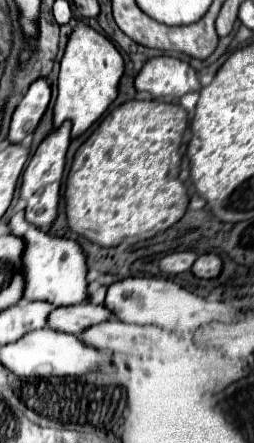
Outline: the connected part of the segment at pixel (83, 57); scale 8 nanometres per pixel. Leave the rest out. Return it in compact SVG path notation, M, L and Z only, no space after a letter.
M75 16L75 28L67 42L67 50L61 60L61 72L59 72L59 94L55 102L55 126L69 120L71 122L71 136L83 134L93 122L101 118L101 114L107 110L107 106L117 96L117 84L123 74L123 58L119 50L113 46L113 42L83 24Z

